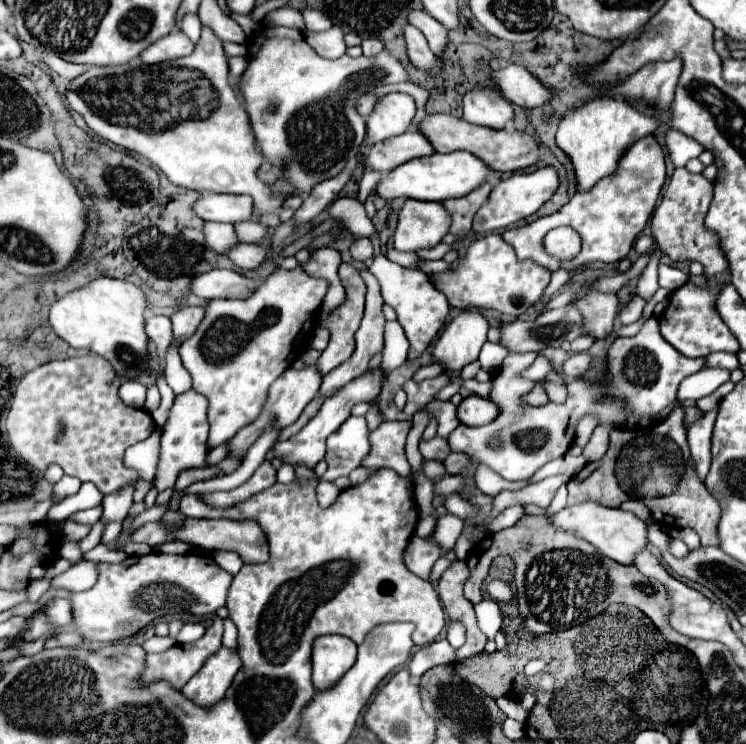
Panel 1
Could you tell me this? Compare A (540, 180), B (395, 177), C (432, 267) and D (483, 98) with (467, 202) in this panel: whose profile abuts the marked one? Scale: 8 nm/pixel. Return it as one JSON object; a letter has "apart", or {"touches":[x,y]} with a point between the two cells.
{"A":{"touches":[479,208]},"B":{"touches":[465,194]},"C":"apart","D":"apart"}

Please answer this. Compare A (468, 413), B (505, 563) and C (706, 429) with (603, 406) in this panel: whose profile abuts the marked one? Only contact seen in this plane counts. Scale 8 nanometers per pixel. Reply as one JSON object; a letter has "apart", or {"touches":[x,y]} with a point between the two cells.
{"A":{"touches":[491,420]},"B":"apart","C":"apart"}

